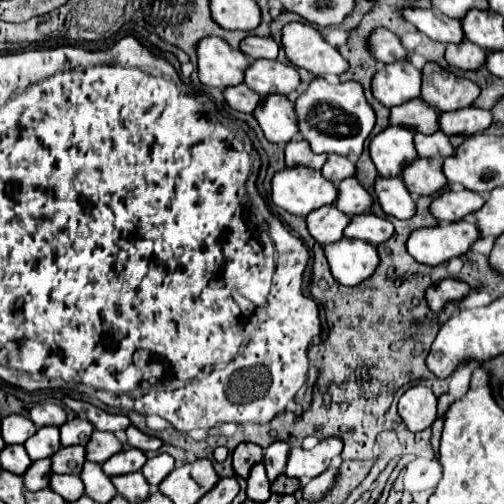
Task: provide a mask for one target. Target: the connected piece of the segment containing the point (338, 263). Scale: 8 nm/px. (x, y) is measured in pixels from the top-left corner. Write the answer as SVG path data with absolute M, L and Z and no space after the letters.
M343 238L337 244L325 246L325 256L329 260L333 278L341 286L357 286L379 266L377 248L365 240Z

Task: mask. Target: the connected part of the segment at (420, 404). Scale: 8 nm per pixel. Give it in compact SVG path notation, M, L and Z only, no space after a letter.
M413 386L401 396L397 410L411 432L427 430L437 420L437 396L425 386Z

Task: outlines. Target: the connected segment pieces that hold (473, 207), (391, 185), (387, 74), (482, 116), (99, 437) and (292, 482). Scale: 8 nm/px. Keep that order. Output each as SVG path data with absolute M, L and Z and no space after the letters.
M445 190L431 202L431 214L441 222L473 220L473 212L483 208L485 196L471 190Z
M377 178L375 194L385 214L395 216L399 220L413 218L417 206L401 178Z
M405 62L389 64L383 66L375 76L373 76L373 96L387 108L405 104L407 100L421 98L419 88L421 88L421 72Z
M477 106L439 114L439 126L447 136L481 134L483 130L487 130L491 126L491 122L493 122L493 114L489 110L481 110Z
M95 430L87 444L87 460L103 464L105 460L109 460L113 454L117 454L121 450L123 450L123 444L113 432Z
M279 476L273 484L271 484L271 492L273 494L295 494L301 488L301 482L289 476Z

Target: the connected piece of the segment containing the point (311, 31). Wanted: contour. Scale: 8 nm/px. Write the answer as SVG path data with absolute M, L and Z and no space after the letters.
M291 22L283 28L283 48L291 64L315 76L339 76L349 70L349 62L339 50L307 22Z

